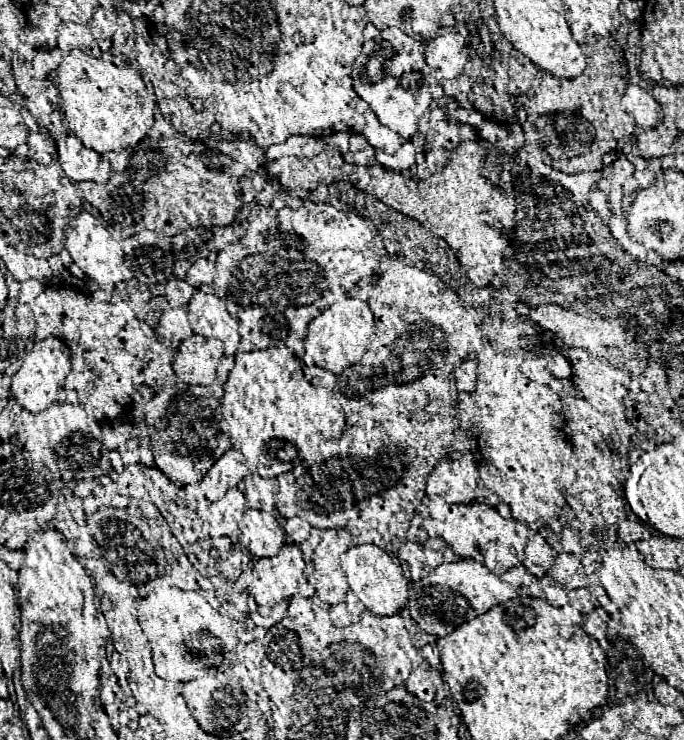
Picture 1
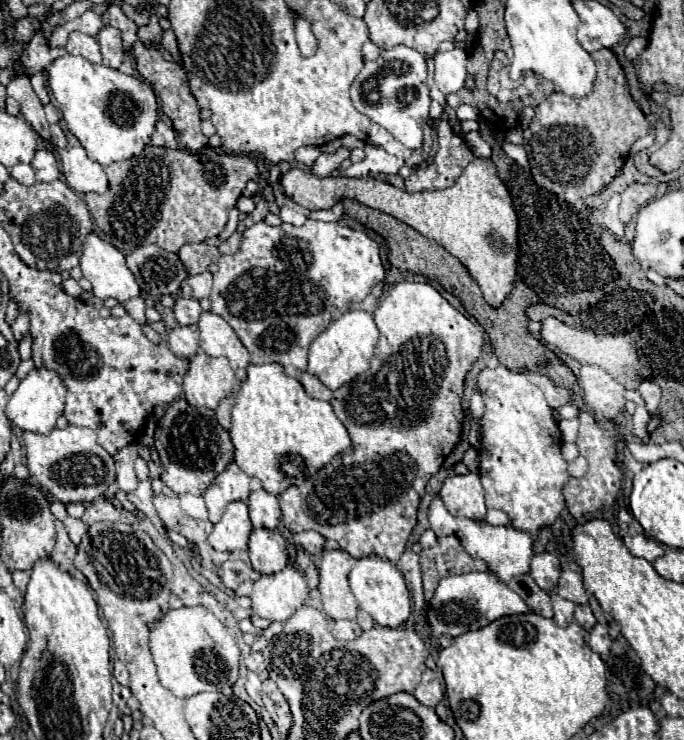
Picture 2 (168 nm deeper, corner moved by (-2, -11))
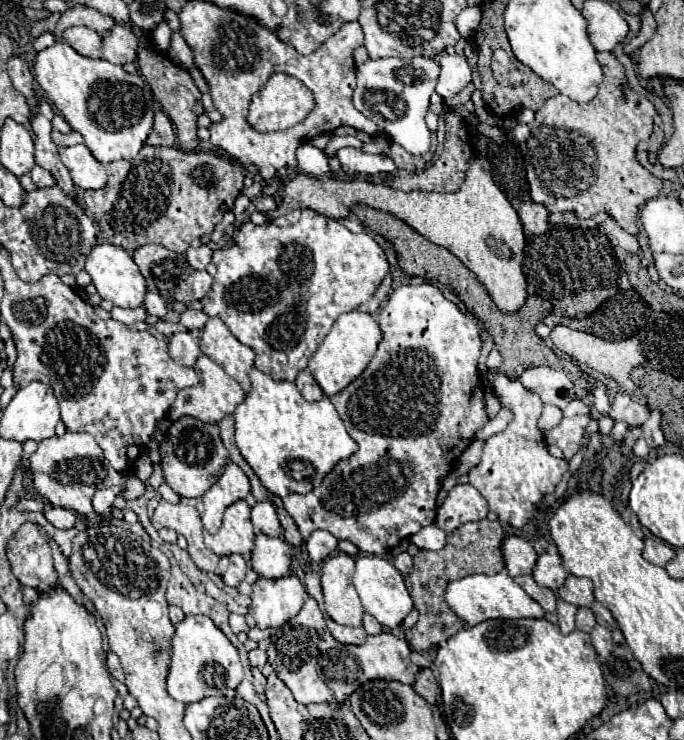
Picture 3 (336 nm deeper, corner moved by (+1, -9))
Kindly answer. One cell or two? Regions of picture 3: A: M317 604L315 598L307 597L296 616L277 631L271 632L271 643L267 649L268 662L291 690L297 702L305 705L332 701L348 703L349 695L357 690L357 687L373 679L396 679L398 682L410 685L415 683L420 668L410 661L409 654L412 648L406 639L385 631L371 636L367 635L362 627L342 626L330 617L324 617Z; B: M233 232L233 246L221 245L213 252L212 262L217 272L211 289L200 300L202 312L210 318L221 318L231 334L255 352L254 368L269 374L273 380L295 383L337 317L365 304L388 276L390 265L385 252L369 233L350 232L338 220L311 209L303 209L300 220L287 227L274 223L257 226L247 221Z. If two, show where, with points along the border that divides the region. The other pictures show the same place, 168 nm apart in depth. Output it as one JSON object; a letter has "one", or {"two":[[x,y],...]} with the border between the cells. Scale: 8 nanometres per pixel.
{"A":{"two":[[326,617],[325,625],[328,631],[342,643],[360,644],[364,642],[368,635]]},"B":"one"}

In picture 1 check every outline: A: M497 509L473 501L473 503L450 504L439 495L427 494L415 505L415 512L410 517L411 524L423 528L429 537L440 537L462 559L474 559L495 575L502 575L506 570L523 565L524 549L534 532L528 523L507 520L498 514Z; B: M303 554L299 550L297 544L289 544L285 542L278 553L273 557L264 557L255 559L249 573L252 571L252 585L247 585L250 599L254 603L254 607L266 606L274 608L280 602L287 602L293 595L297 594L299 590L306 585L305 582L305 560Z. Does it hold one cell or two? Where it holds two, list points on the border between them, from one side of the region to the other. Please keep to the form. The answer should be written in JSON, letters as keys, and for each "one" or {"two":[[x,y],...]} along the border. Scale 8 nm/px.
{"A":"one","B":"one"}

